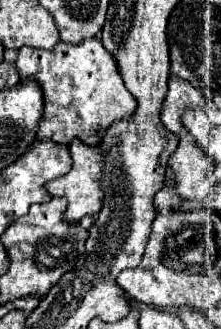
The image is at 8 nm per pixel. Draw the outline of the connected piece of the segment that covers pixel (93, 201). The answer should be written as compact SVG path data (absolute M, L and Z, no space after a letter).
M80 139L72 141L70 147L72 153L72 171L66 173L60 179L54 179L48 183L48 193L52 197L66 197L68 199L68 209L66 209L66 219L68 221L80 221L84 215L96 215L102 209L102 161L104 161L104 149L102 147L90 147Z

